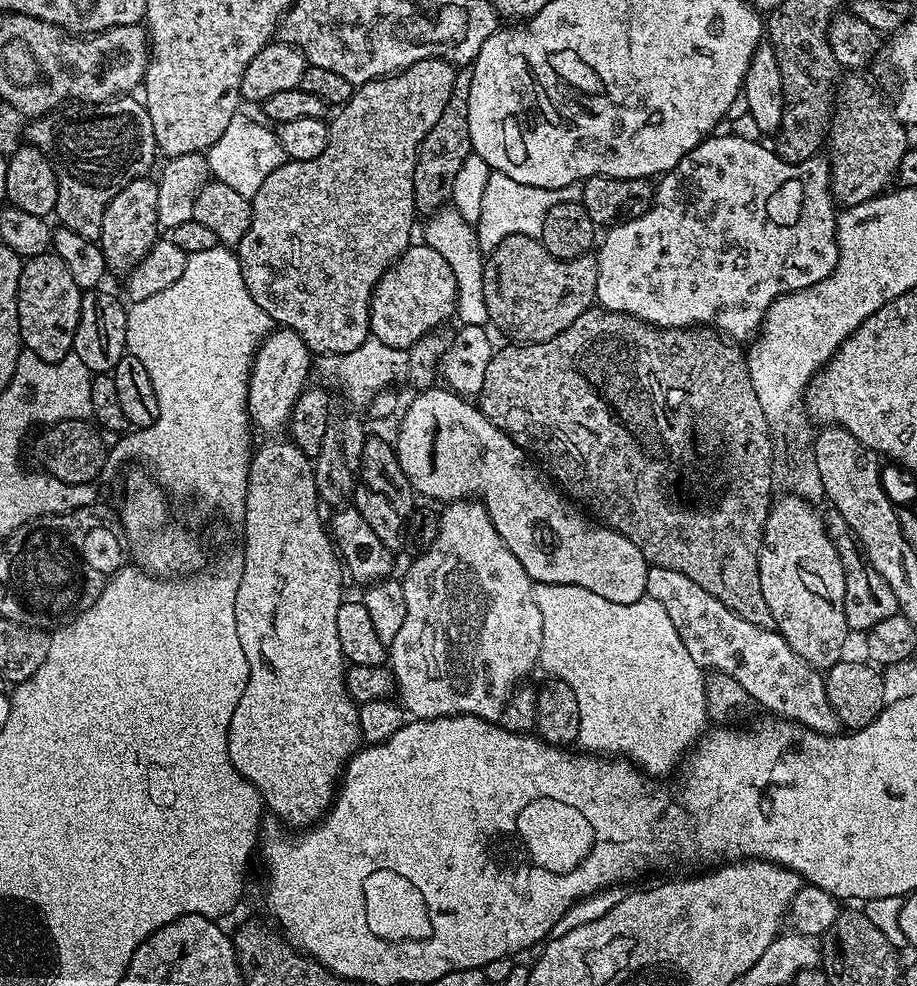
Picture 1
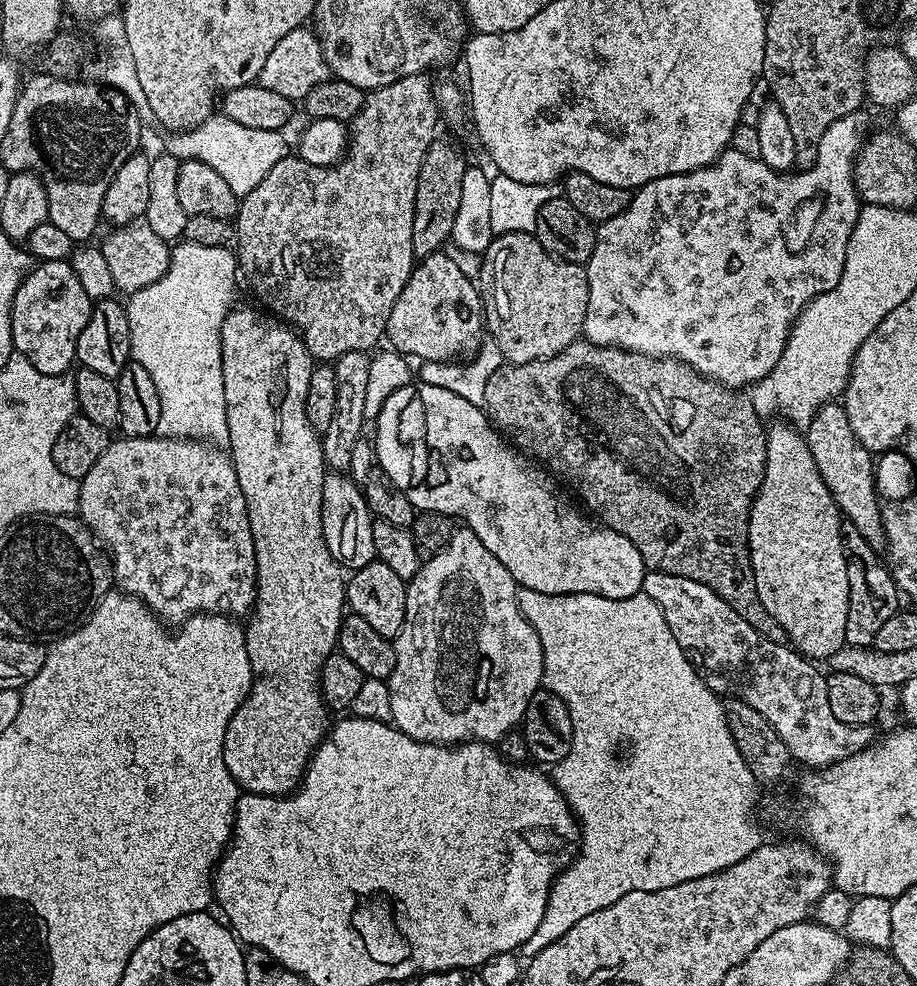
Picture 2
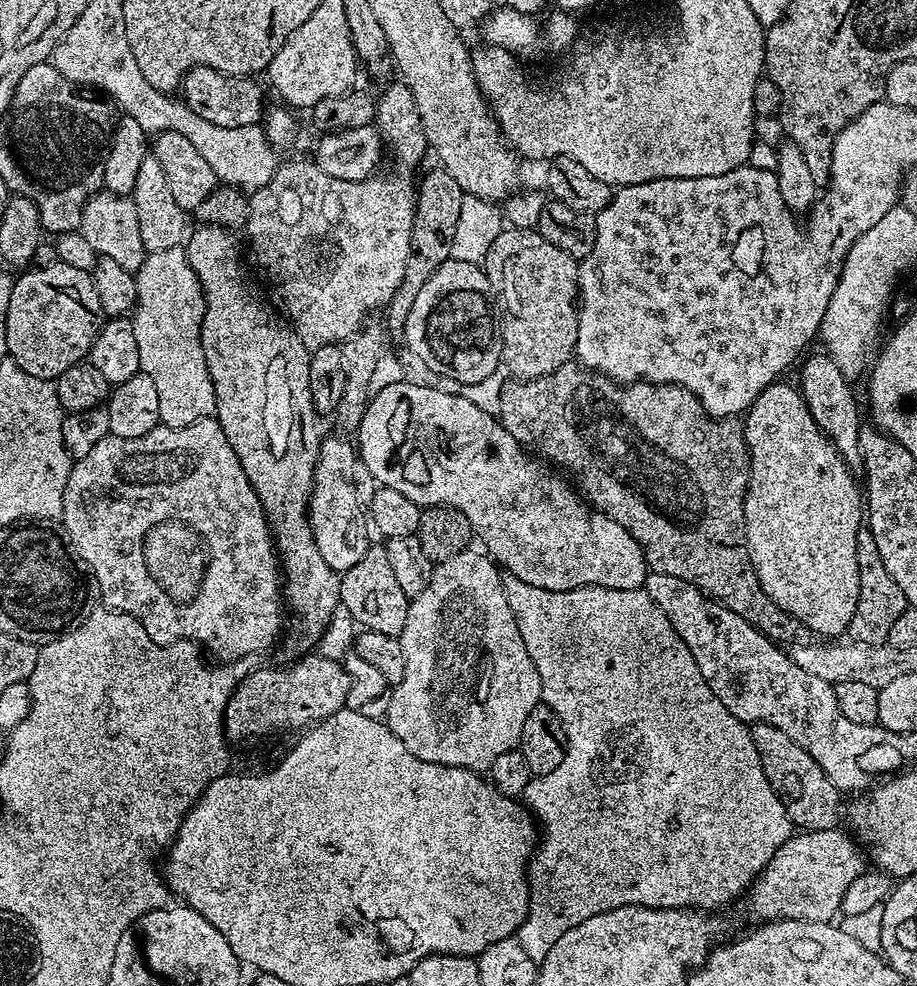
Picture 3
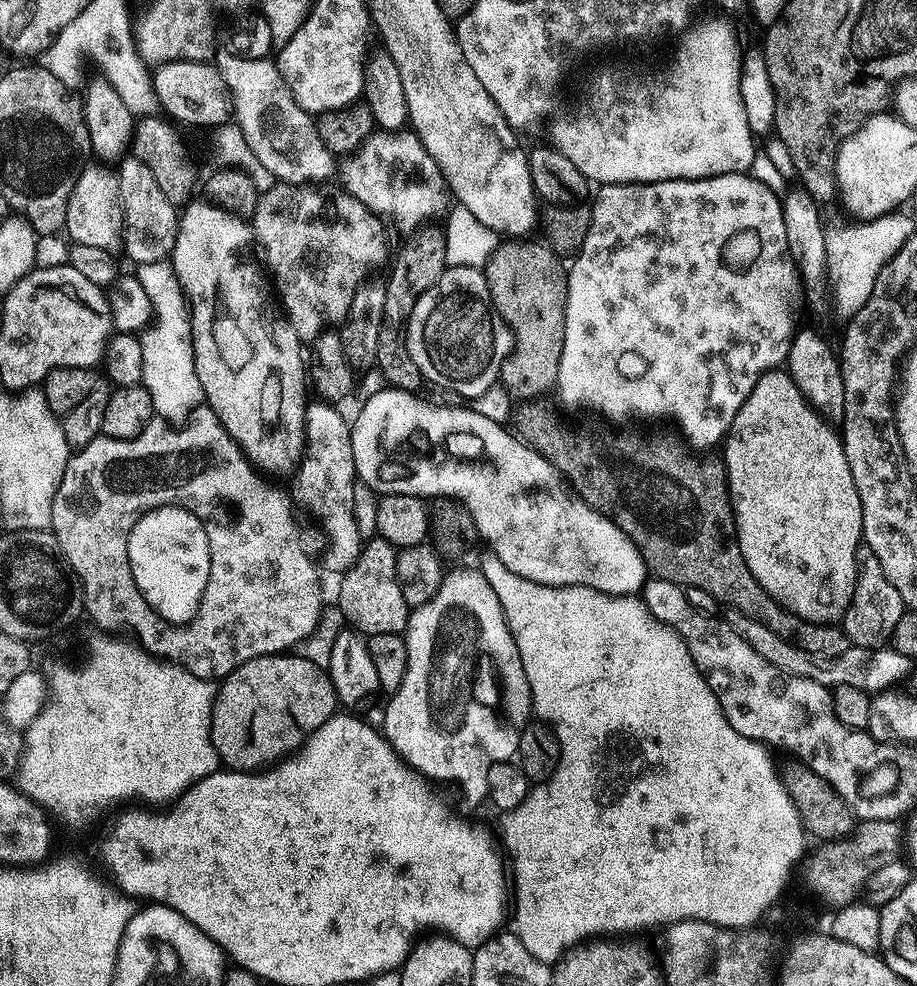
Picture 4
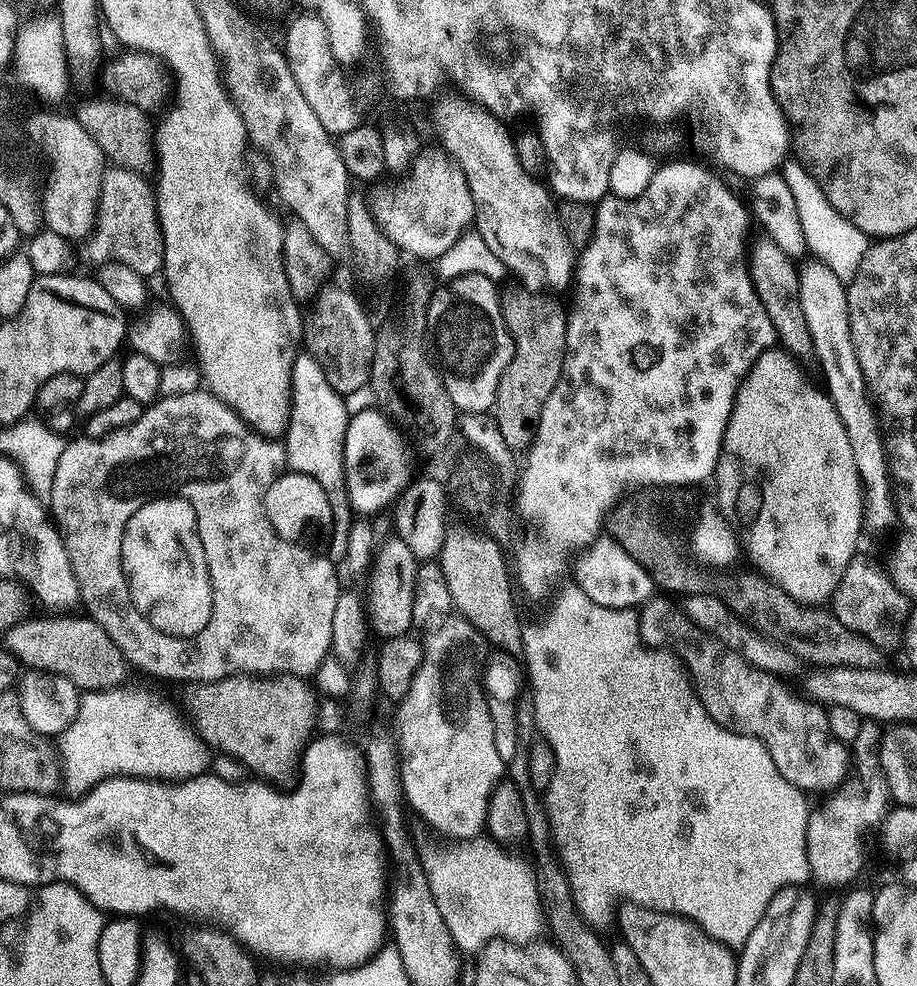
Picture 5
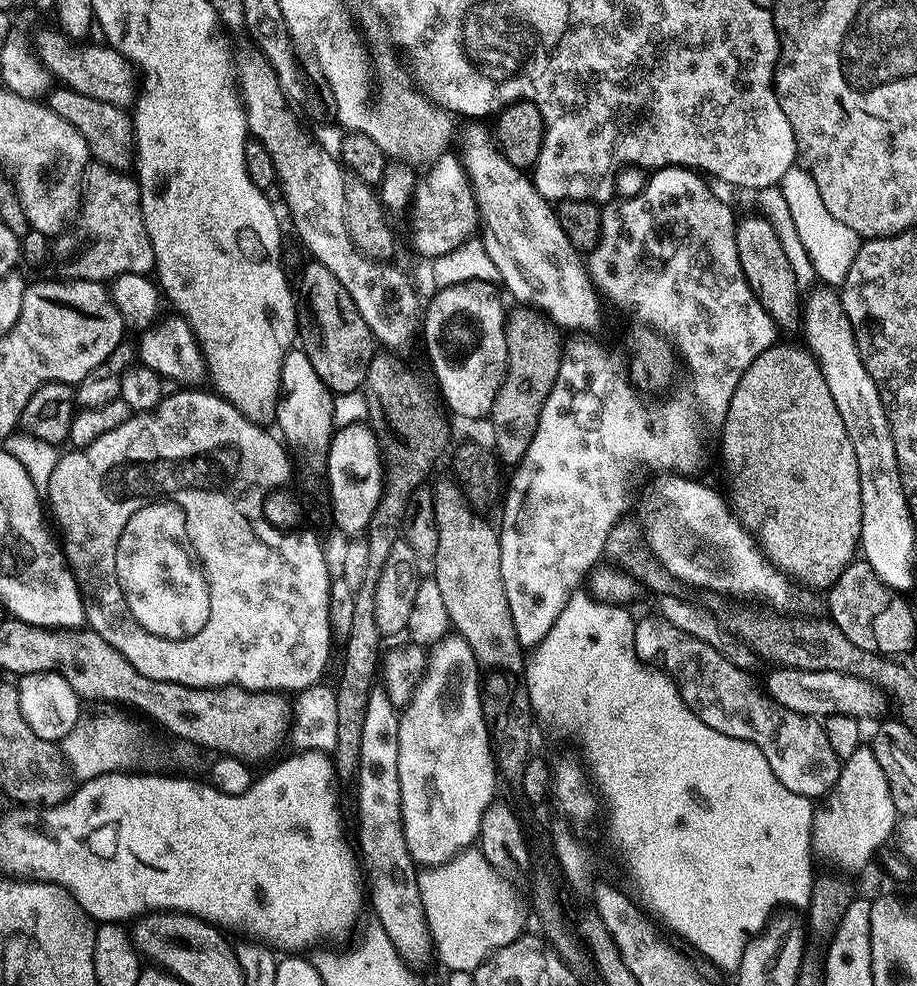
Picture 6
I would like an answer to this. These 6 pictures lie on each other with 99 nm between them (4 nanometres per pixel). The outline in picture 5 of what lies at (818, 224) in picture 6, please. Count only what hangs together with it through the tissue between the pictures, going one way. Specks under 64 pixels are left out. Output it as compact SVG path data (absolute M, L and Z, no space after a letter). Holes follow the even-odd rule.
M785 159L782 165L782 175L786 178L786 186L790 186L790 194L794 194L794 206L798 206L798 222L802 222L802 234L807 249L822 259L824 264L830 266L834 270L834 274L838 274L840 280L852 281L869 250L870 237L862 230L858 230L858 226L854 226L854 222L842 218L842 214L838 214L838 210L834 210L834 206L830 206L830 202L826 198L826 194L822 194L819 184L815 182L800 184L800 176L805 175L805 170L799 160Z

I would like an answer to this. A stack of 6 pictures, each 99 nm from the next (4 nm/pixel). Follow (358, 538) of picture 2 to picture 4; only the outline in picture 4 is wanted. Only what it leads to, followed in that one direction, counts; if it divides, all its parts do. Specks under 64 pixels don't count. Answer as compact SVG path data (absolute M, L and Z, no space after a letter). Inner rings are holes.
M317 402L318 404L309 403L304 409L304 455L298 465L298 473L300 472L300 484L304 487L304 500L308 503L308 508L314 515L320 519L320 524L324 527L324 532L328 535L328 549L324 552L324 564L322 560L322 568L325 573L336 572L335 574L343 574L355 564L358 554L362 547L362 541L358 534L358 522L354 522L354 486L358 483L356 467L354 466L354 446L352 445L352 429L349 421L344 421L344 416L339 412L339 407L333 406L328 402Z

